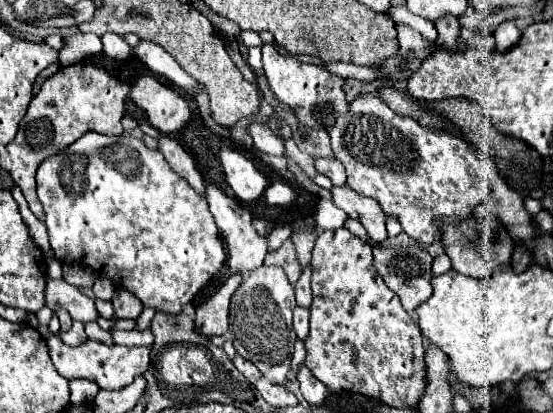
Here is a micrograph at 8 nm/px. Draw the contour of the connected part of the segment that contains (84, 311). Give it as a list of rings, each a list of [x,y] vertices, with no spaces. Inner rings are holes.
[[[48,279],[46,307],[52,309],[54,313],[58,311],[58,307],[62,307],[74,321],[80,323],[90,323],[98,319],[94,299],[86,297],[80,289],[68,285],[64,279]]]

